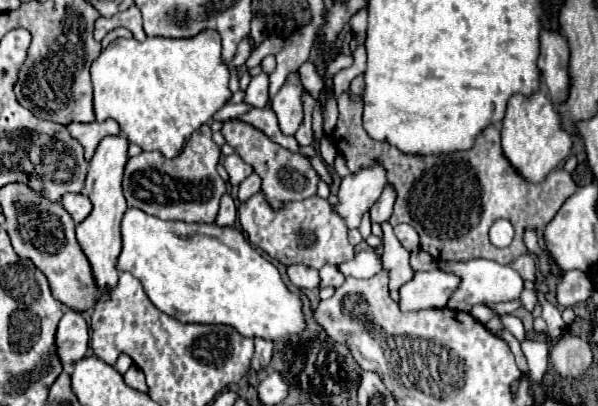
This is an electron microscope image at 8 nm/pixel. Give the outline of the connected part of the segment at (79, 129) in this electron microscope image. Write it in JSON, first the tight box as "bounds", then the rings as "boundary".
{"bounds":[67,120,119,162],"boundary":[[[105,120],[105,122],[91,122],[91,124],[69,124],[67,126],[71,136],[79,140],[79,144],[85,150],[85,160],[89,162],[93,158],[93,152],[97,150],[97,144],[105,136],[119,136],[119,124],[115,120]]]}

